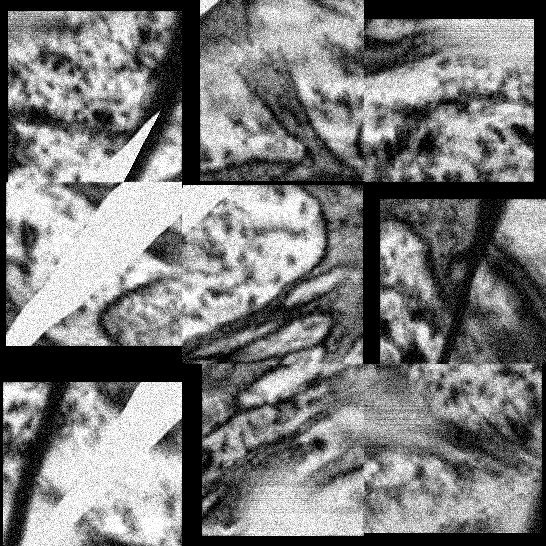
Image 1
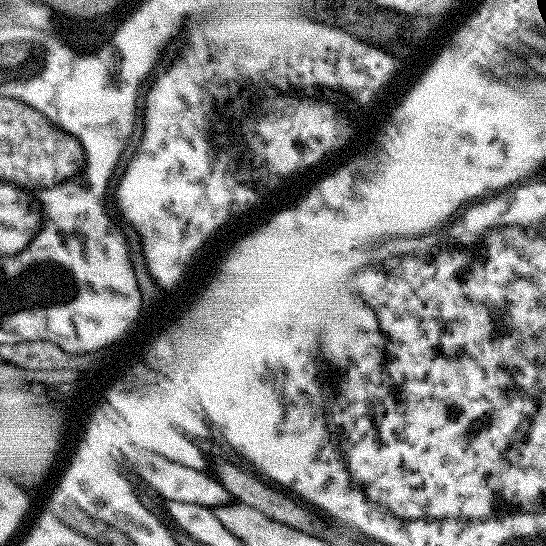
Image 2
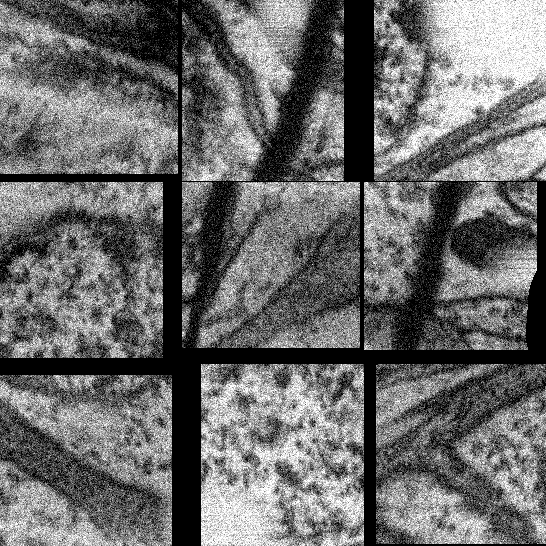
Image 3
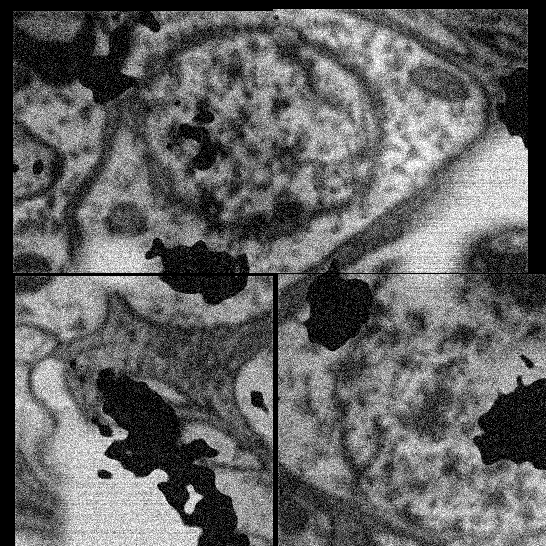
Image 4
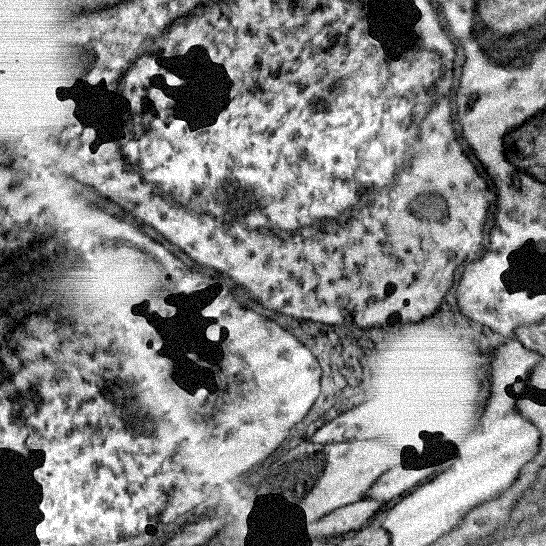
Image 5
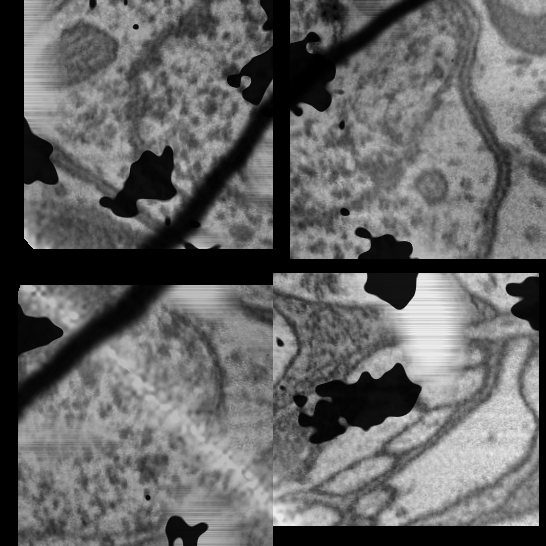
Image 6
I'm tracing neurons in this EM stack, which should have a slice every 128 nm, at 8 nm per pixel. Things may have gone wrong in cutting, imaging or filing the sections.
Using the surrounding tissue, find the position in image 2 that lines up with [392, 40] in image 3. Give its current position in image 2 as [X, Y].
[354, 395]

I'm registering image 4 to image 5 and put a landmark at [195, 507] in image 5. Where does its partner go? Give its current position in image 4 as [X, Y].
[361, 499]

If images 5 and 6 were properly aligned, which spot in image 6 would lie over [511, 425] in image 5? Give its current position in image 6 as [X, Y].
[495, 399]

